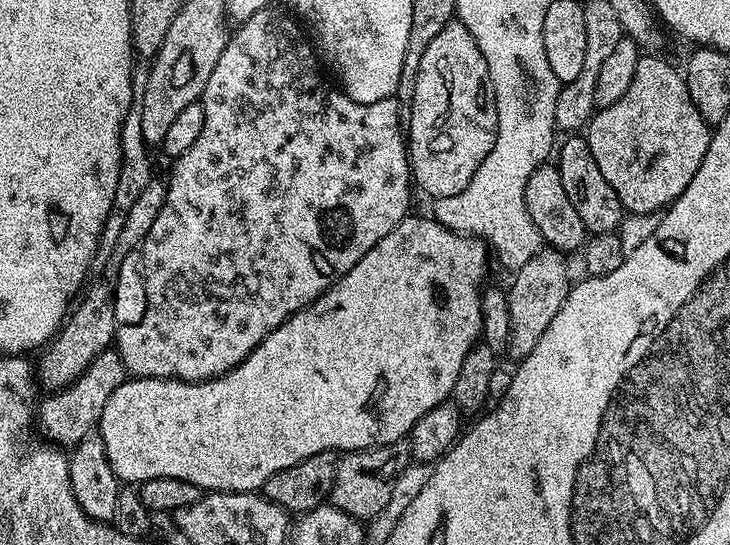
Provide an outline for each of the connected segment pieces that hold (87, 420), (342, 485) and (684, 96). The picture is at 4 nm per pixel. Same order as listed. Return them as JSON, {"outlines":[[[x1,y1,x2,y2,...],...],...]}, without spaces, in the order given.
{"outlines":[[[109,350,98,354,94,362,82,373,75,384,53,391,51,394,39,401,38,404,38,428,45,432,47,439,57,446,75,446,86,438,86,434,97,431,102,418,102,410,106,410,106,402,110,402,110,394,118,390,126,379,124,363,122,358,115,352]],[[407,439,395,440,392,444,383,444,381,448,364,448,361,452,346,452,339,457,334,474,331,503,338,510,350,514,355,520,370,522,390,502,394,482,410,463]],[[660,54,641,55,638,62,638,70,634,70,634,78,630,82,630,87,626,89,626,94,622,94,622,98,618,98,618,102,614,102,614,106,601,108,593,115,586,125,586,135,590,146,590,154,594,154,594,162,598,162,598,170,602,170,602,175,606,178,606,182,610,182,610,186,614,186,614,194,618,194,625,213,634,215,659,213,661,210,667,209,669,204,675,202,682,194,682,190,686,190,686,186,690,186,690,178,694,178,694,174,698,174,698,166,702,166,702,158,706,158,706,150,712,141,710,125,704,121,702,114,698,114,694,102,690,102,690,94,686,90,686,82,683,75,674,65,667,64,660,57]]]}

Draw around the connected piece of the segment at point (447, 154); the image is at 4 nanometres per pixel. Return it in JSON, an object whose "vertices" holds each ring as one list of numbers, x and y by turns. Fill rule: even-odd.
{"vertices":[[459,22,447,24,426,46,426,54,422,54,422,62,418,69,417,85,414,91,413,117,410,118,406,131,408,145,408,163,412,165,412,178,417,189,420,188,428,198,462,194,474,178,478,166,490,154,496,141,496,103,494,90,490,82,490,70,486,66,486,58,482,58,482,50,478,50,478,42]]}

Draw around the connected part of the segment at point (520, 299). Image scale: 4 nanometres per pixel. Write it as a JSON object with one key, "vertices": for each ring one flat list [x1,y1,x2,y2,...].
{"vertices":[[545,247,536,253,534,258,530,258,528,264,523,264,515,269,512,280,512,289,507,289,508,313,510,314,510,338,506,356,512,359,512,362,519,362,538,346,538,338,546,334,546,326,554,322,554,314,566,302,570,279,568,280,568,264,565,253,551,247]]}

